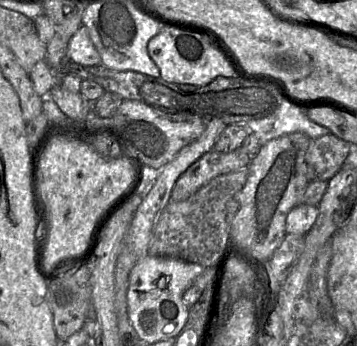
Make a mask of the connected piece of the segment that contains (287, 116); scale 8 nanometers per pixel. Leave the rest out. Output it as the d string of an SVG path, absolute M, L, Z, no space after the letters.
M286 100L270 116L249 121L246 126L261 145L290 133L303 133L311 139L330 134L329 129L310 120L305 109Z

